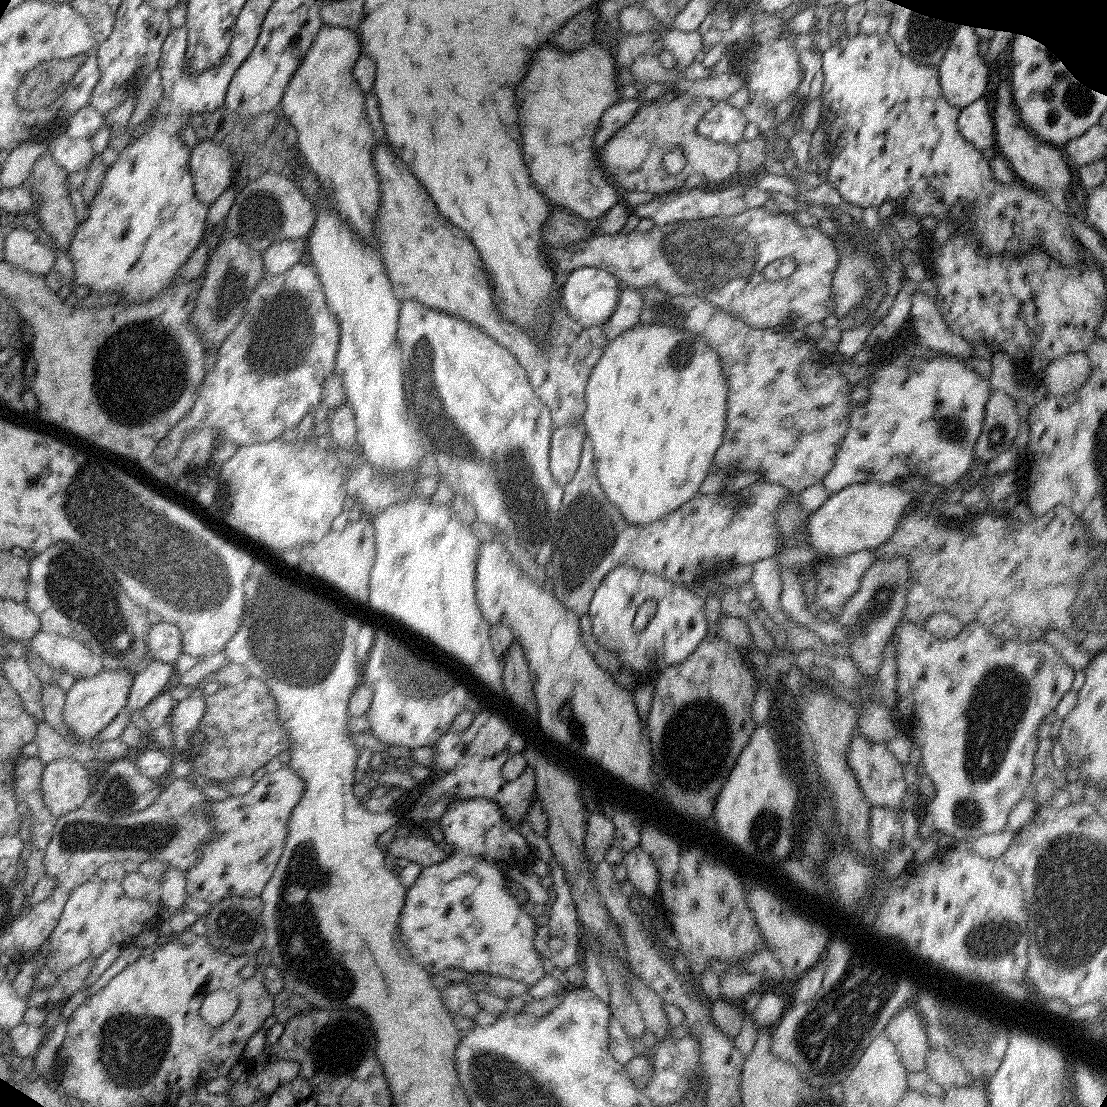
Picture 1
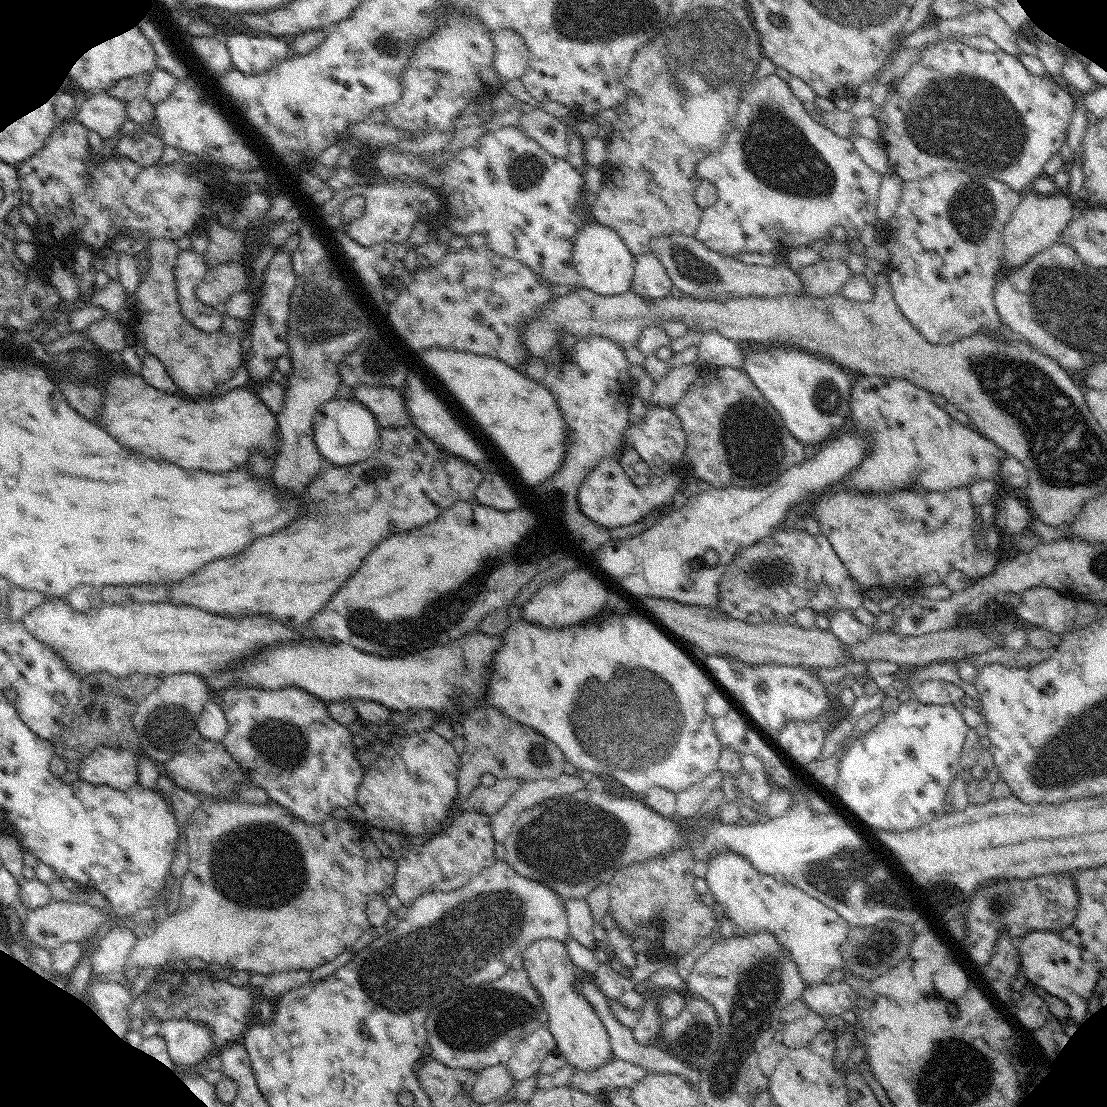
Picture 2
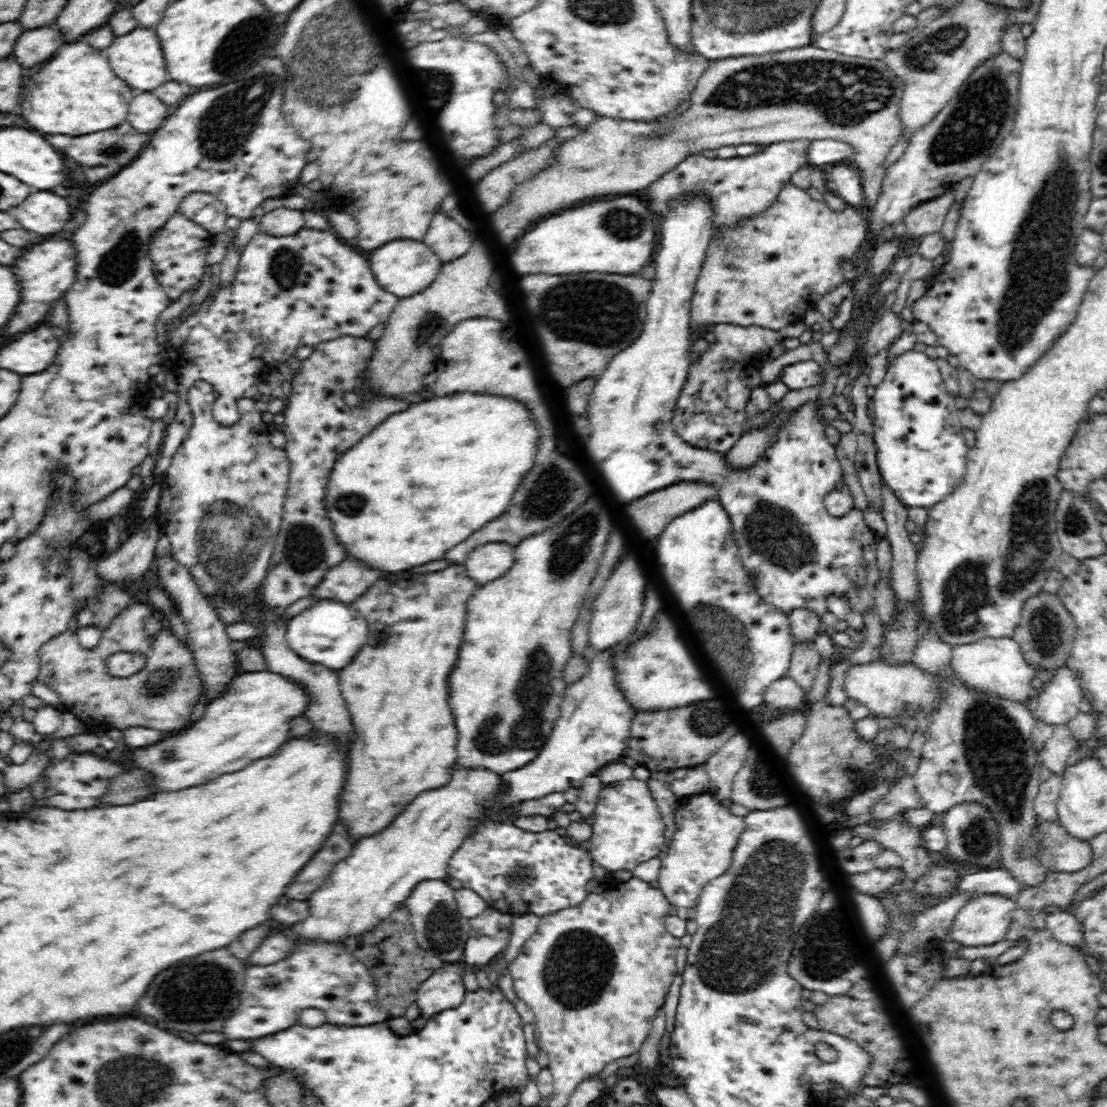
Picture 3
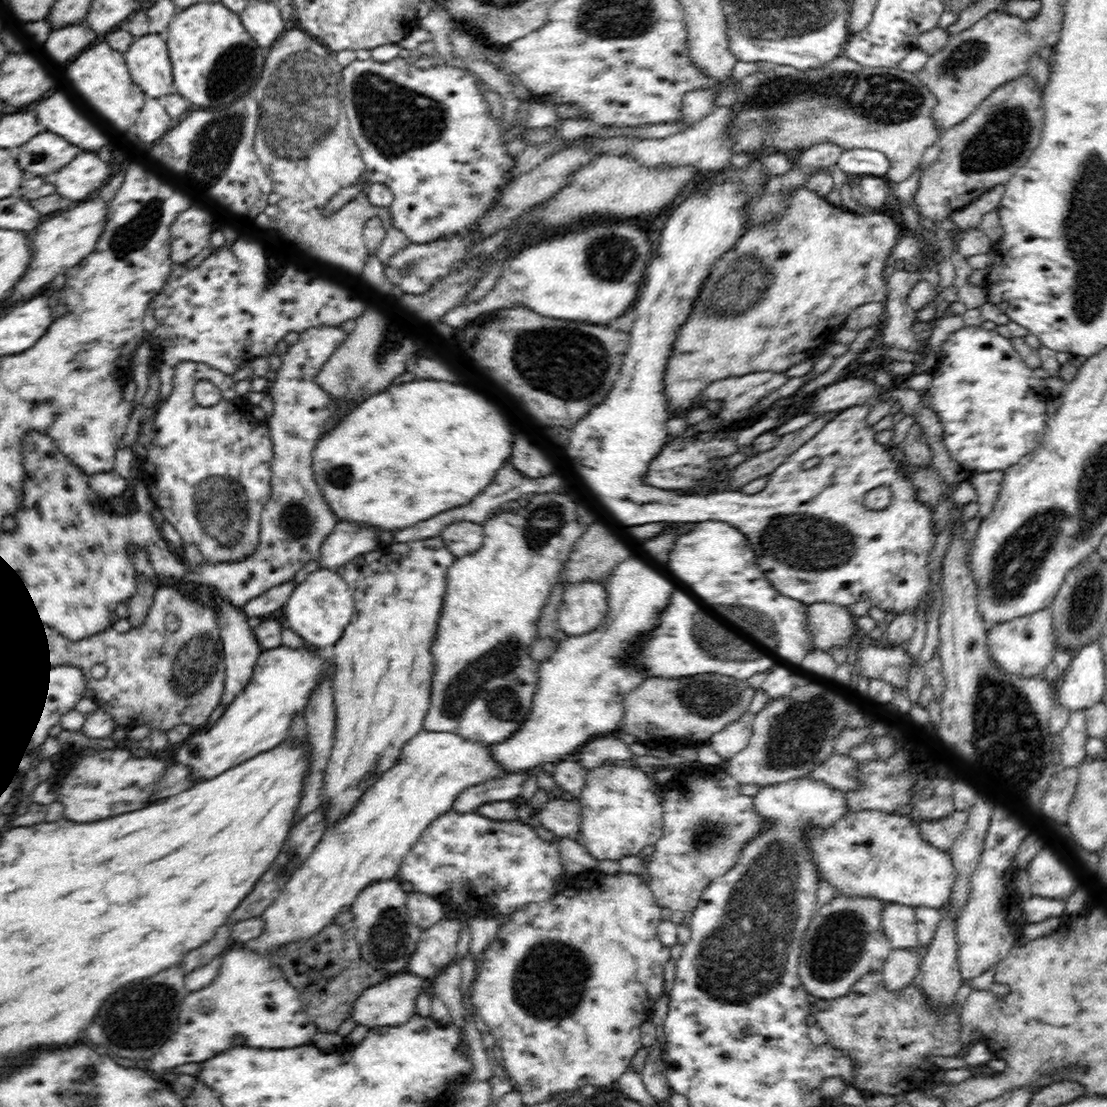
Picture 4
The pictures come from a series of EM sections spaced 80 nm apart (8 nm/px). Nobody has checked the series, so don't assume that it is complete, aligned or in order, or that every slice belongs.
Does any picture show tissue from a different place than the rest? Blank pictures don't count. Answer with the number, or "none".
none

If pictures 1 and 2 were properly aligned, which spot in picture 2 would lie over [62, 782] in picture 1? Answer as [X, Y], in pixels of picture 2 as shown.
[661, 1092]

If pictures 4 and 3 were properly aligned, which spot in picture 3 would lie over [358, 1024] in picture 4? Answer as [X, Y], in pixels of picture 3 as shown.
[424, 1003]

